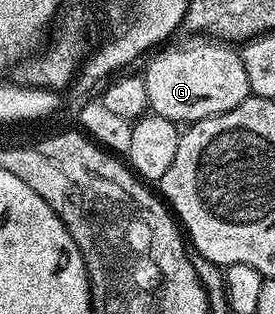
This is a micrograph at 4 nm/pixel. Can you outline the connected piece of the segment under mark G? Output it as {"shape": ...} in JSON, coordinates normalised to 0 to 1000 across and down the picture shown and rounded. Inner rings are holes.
{"shape":[[[804,134],[702,140],[691,153],[644,153],[633,166],[600,166],[571,178],[520,220],[535,312],[545,347],[600,379],[633,389],[698,389],[756,369],[793,369],[884,325],[913,303],[898,261],[898,223],[884,223],[873,162],[858,150]]]}

